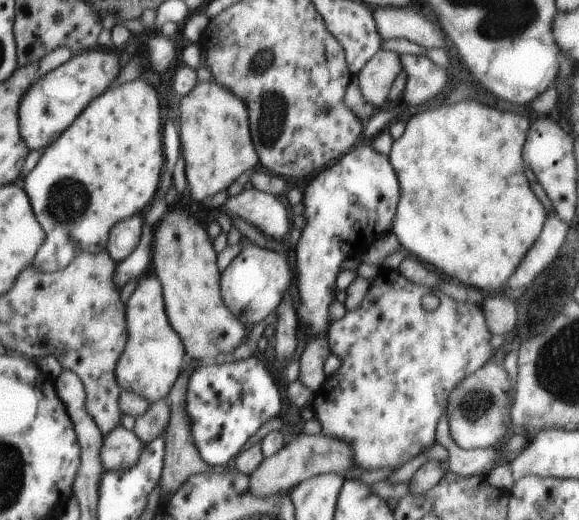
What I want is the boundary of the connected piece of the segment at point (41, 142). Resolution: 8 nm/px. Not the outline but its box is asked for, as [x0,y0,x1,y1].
[18,47,123,151]

